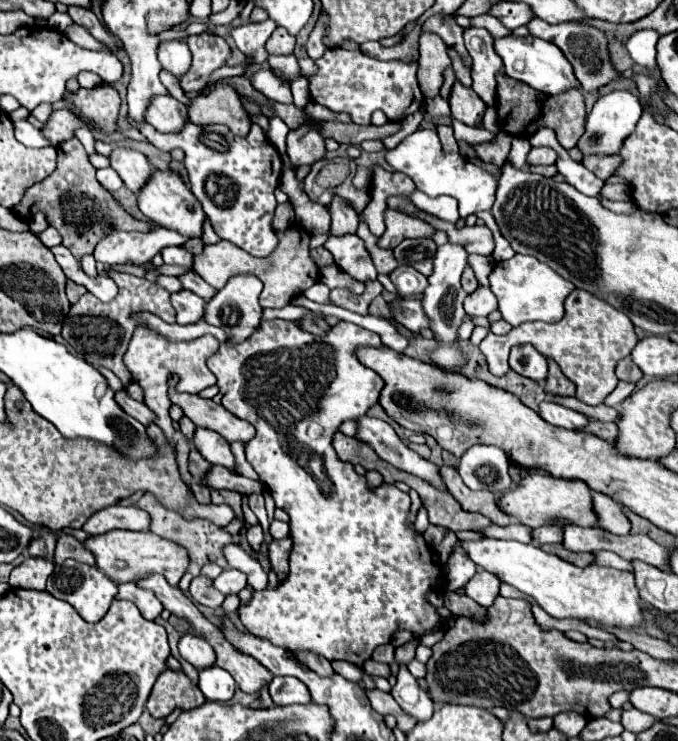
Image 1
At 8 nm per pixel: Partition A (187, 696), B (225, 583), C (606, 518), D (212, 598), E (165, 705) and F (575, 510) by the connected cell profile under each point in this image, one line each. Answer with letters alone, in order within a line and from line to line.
A E
B
C
D
F

